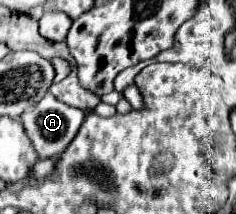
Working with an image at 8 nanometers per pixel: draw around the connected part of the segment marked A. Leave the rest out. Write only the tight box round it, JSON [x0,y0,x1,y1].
[21,93,81,159]

